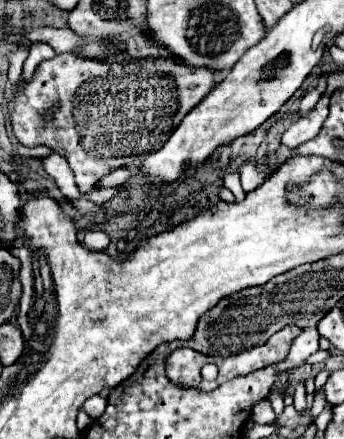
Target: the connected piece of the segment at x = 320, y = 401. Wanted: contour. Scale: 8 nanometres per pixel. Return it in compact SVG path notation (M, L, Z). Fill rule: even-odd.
M323 388L317 390L316 394L317 395L314 398L314 403L313 403L313 406L311 408L311 412L309 415L311 422L313 422L315 418L317 418L321 414L326 403Z

